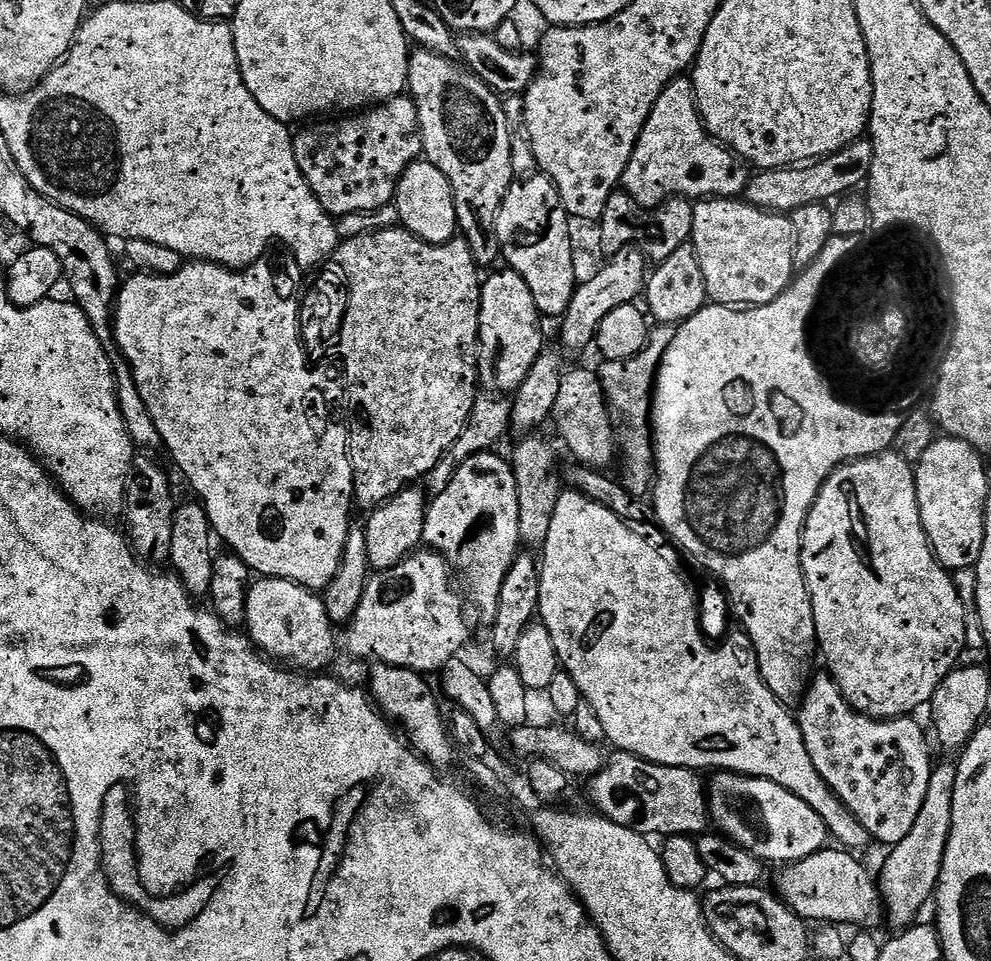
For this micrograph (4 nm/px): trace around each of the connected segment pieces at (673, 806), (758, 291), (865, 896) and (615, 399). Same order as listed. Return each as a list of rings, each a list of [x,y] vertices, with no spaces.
[[[617,751],[616,757],[609,759],[597,776],[591,777],[592,804],[599,815],[618,822],[618,826],[626,826],[635,832],[641,832],[649,838],[667,838],[670,836],[692,836],[705,831],[710,824],[710,809],[706,795],[706,784],[699,780],[697,773],[691,768],[675,768],[662,766],[628,752]]]
[[[704,198],[694,207],[694,226],[691,245],[702,262],[706,290],[717,304],[729,306],[755,306],[774,302],[794,279],[794,238],[792,221],[779,212],[764,212],[740,198]]]
[[[828,846],[825,847],[823,852],[815,852],[814,854],[810,854],[806,858],[802,858],[801,860],[795,861],[787,867],[783,869],[784,872],[780,876],[780,888],[778,887],[778,895],[784,903],[789,904],[793,910],[797,912],[797,914],[802,917],[805,922],[813,922],[812,920],[821,920],[819,923],[824,926],[845,926],[844,924],[860,924],[856,926],[863,926],[868,930],[876,930],[876,927],[885,919],[885,907],[881,901],[881,892],[878,887],[877,881],[874,879],[874,876],[871,876],[870,873],[867,872],[866,869],[863,868],[862,865],[859,864],[858,861],[855,860],[853,853],[848,850],[841,850],[836,846]]]
[[[656,326],[651,329],[648,344],[638,354],[634,354],[625,360],[604,360],[601,368],[598,368],[600,385],[604,391],[604,397],[608,403],[608,412],[612,415],[612,423],[618,437],[618,452],[624,456],[624,477],[622,483],[630,495],[641,498],[649,495],[654,484],[654,385],[656,383],[656,371],[664,357],[665,350],[676,337],[676,328],[672,326]]]

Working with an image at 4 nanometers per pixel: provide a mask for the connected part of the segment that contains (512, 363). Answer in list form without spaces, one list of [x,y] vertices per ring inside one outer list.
[[[503,270],[483,281],[480,289],[480,343],[476,346],[476,375],[489,393],[512,394],[530,374],[530,366],[544,351],[546,341],[540,329],[542,317],[534,306],[530,286],[516,272]]]

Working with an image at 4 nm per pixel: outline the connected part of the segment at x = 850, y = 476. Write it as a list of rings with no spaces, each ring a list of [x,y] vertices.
[[[889,450],[880,452],[877,456],[867,456],[861,460],[853,460],[850,464],[842,464],[835,472],[831,472],[808,511],[804,534],[800,537],[800,561],[804,581],[809,594],[812,595],[818,652],[822,660],[824,656],[825,662],[828,663],[827,671],[842,690],[844,701],[856,712],[875,720],[895,720],[897,716],[912,716],[923,704],[925,707],[936,693],[937,686],[961,663],[960,655],[966,652],[967,616],[970,612],[964,608],[949,569],[936,559],[932,547],[928,544],[926,530],[922,526],[922,514],[918,510],[916,473],[910,461],[899,452]]]

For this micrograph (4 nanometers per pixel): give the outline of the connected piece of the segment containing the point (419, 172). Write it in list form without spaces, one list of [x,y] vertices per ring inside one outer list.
[[[428,159],[417,160],[400,175],[394,203],[402,227],[407,232],[413,232],[418,239],[428,244],[445,244],[457,239],[456,194],[446,174],[442,174],[442,170],[438,170],[438,166],[431,164]]]

